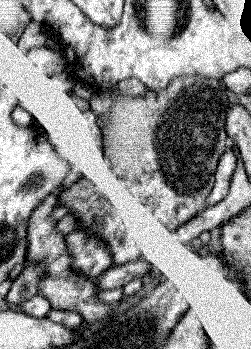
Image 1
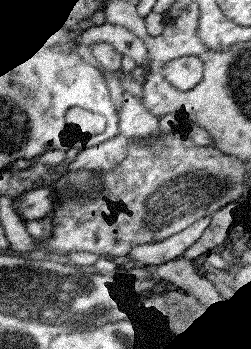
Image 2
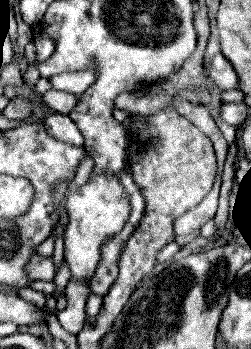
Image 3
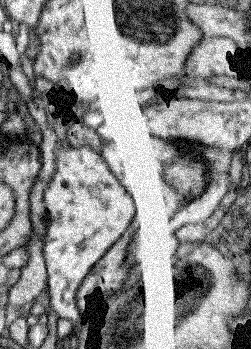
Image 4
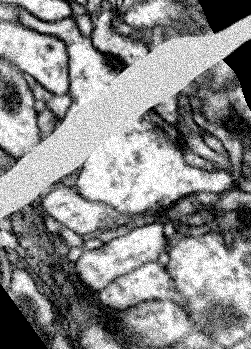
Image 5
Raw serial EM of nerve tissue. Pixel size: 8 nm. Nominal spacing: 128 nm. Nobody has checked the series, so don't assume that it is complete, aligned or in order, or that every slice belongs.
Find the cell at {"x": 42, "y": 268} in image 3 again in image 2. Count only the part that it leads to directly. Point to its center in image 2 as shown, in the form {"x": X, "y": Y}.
{"x": 15, "y": 184}

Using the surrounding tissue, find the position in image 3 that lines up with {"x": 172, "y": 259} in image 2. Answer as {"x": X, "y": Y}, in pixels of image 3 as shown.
{"x": 219, "y": 197}

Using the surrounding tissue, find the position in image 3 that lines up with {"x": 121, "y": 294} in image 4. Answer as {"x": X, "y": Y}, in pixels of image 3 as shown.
{"x": 139, "y": 291}

